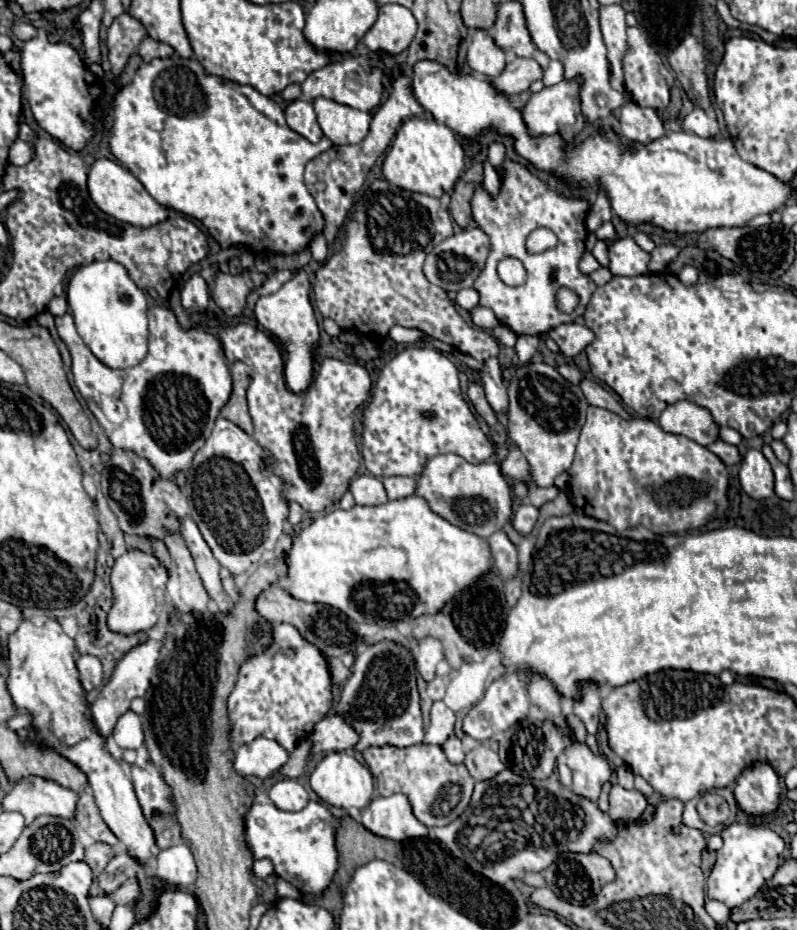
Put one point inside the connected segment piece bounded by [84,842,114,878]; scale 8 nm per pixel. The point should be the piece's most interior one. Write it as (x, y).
(98, 854)

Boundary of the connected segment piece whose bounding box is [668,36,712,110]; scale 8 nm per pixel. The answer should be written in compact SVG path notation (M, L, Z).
M686 36L670 54L668 62L674 68L686 96L700 108L712 108L708 94L708 78L704 74L704 44L694 36Z

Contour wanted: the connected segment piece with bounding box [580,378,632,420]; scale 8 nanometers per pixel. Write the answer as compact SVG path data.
M584 378L584 380L580 382L580 388L582 388L586 400L588 400L592 406L606 408L606 410L622 416L624 420L630 420L630 418L632 418L632 416L626 412L626 408L616 400L616 396L610 394L610 392L608 392L604 386L600 386L598 382L594 382L594 380L590 380L590 378Z

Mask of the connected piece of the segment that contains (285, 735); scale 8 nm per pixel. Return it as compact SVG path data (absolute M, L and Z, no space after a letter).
M276 624L274 644L264 654L252 656L242 664L236 688L228 698L228 714L232 722L232 730L230 730L232 746L238 748L242 744L250 744L250 728L254 728L256 734L272 736L282 748L292 752L298 742L306 740L312 734L316 722L320 722L320 718L324 718L332 710L330 688L332 688L332 680L324 654L320 654L316 646L312 646L306 638L302 638L302 634L294 626Z

